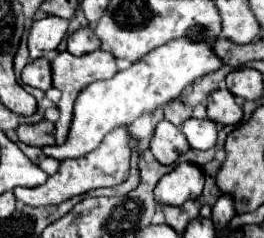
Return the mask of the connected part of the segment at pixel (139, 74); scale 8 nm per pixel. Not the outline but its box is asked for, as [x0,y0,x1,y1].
[42,37,222,161]

